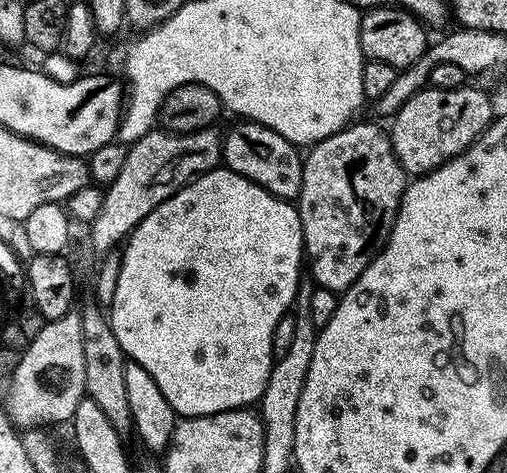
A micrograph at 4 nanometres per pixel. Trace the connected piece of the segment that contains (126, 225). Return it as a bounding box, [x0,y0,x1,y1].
[86,126,222,253]

